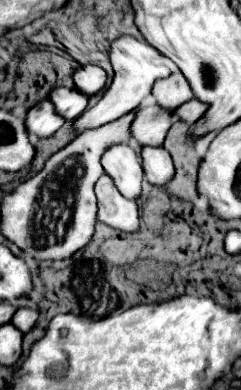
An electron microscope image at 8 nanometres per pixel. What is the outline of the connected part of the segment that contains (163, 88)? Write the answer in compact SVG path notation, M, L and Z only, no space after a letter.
M170 74L168 78L158 80L154 84L152 96L156 98L156 102L162 108L166 108L170 112L174 112L174 108L178 108L180 104L184 104L184 102L194 98L188 80L182 74Z

